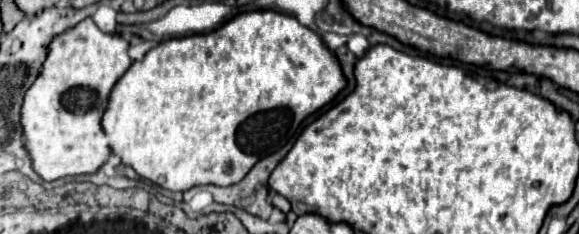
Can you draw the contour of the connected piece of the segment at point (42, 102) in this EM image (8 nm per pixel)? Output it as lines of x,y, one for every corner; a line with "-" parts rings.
90,17
78,23
76,27
56,35
56,39
52,39
48,47
50,51
42,63
40,75
34,79
34,83
24,93
24,103
20,109
20,125
22,125
26,151
32,159
32,169
44,181
56,181
60,177
94,173
108,159
110,149
102,141
104,133
100,127
100,117
108,103
110,89
132,65
132,59
128,57
128,41
122,39
120,35
102,33

